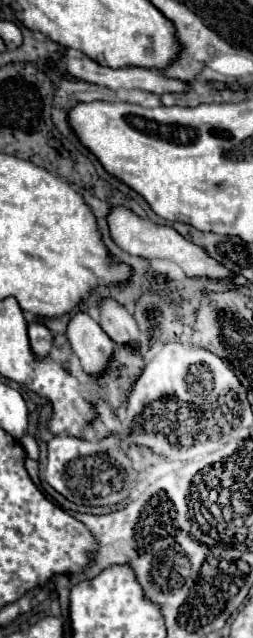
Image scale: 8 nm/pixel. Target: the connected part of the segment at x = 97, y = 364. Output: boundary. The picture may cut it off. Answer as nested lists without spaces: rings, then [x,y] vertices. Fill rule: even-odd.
[[[78,311],[70,319],[66,333],[74,353],[80,357],[84,373],[88,373],[90,377],[98,377],[106,369],[114,353],[114,341],[84,311]]]

